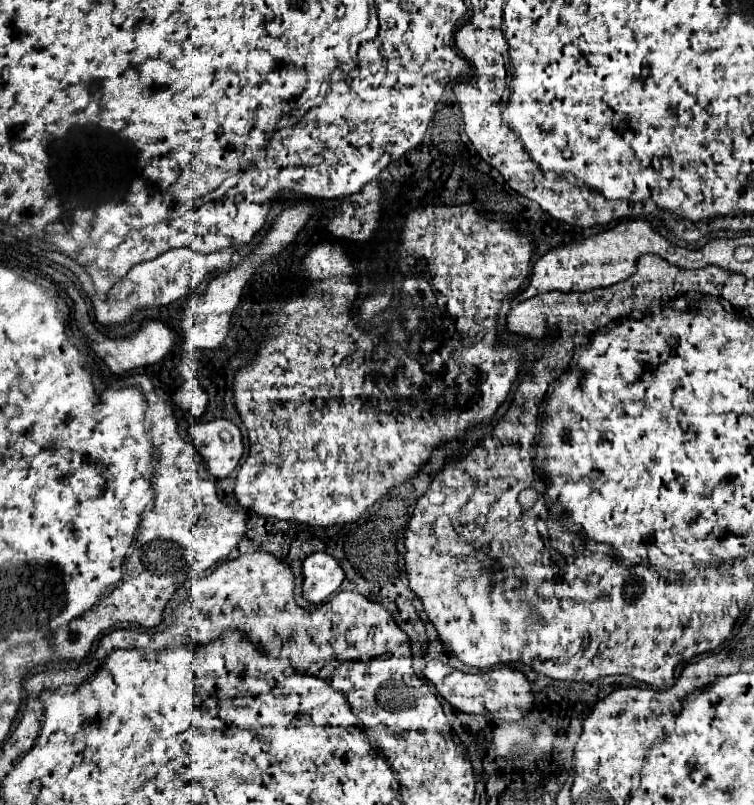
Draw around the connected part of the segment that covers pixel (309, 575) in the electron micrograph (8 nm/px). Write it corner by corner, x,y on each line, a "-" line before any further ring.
325,552
311,554
303,562
303,598
313,604
325,602
345,580
343,568

